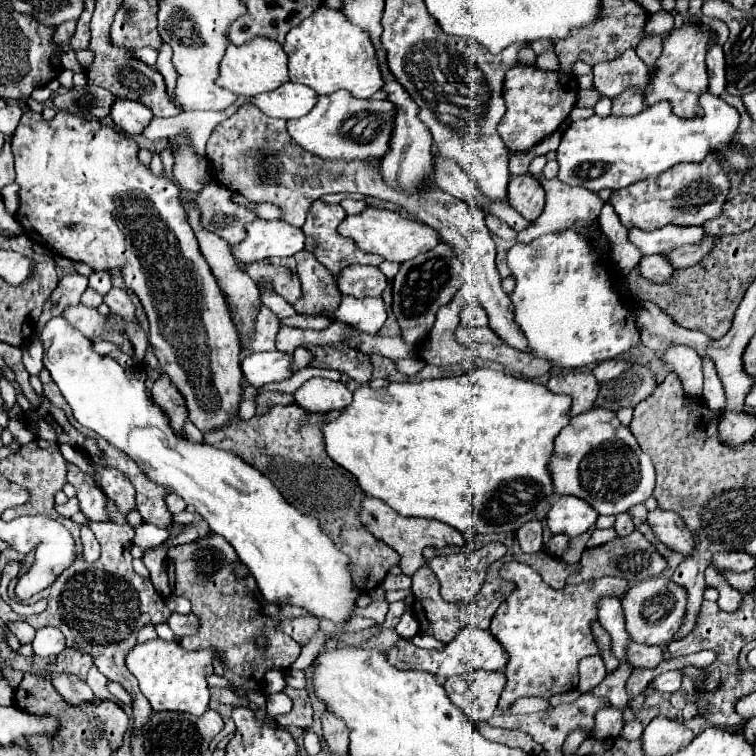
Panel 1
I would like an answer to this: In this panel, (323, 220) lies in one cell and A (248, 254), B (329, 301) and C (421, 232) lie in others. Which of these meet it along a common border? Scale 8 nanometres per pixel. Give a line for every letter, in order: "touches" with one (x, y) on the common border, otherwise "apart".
A: touches (304, 237)
B: touches (319, 261)
C: touches (353, 242)

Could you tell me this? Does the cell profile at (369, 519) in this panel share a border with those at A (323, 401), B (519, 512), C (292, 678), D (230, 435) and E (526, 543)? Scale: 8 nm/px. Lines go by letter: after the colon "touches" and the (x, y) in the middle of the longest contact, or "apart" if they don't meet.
A: apart
B: touches (416, 516)
C: apart
D: touches (373, 535)
E: apart

